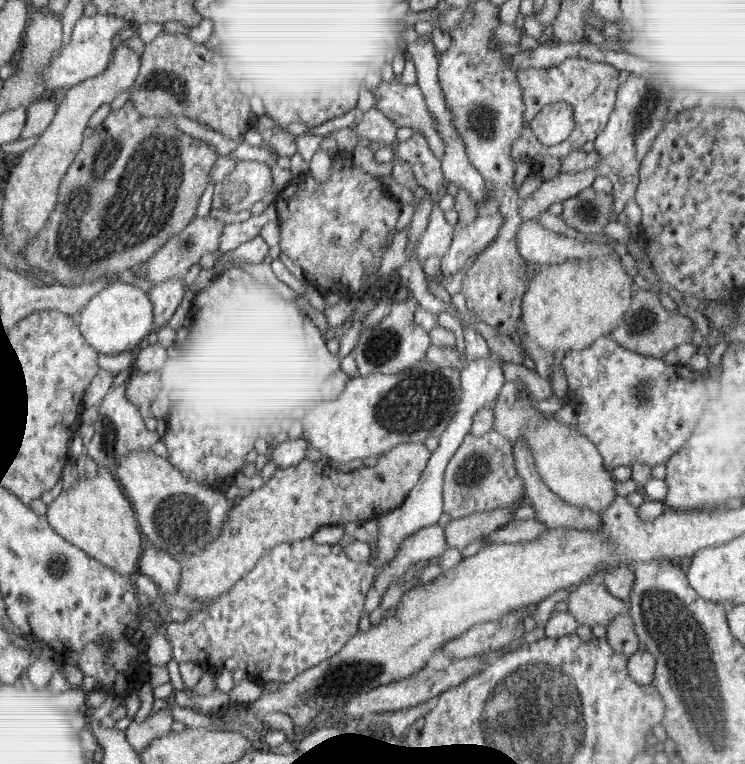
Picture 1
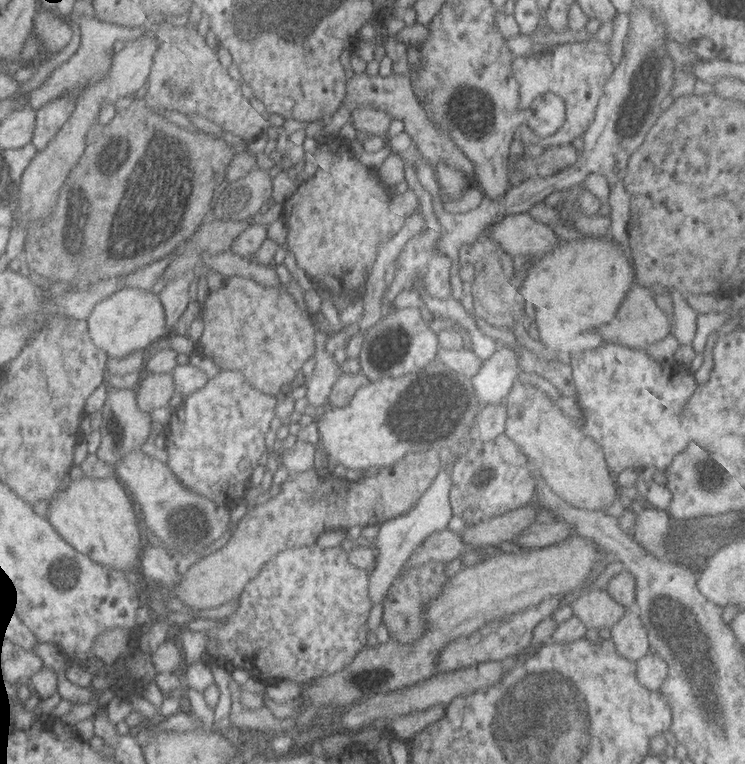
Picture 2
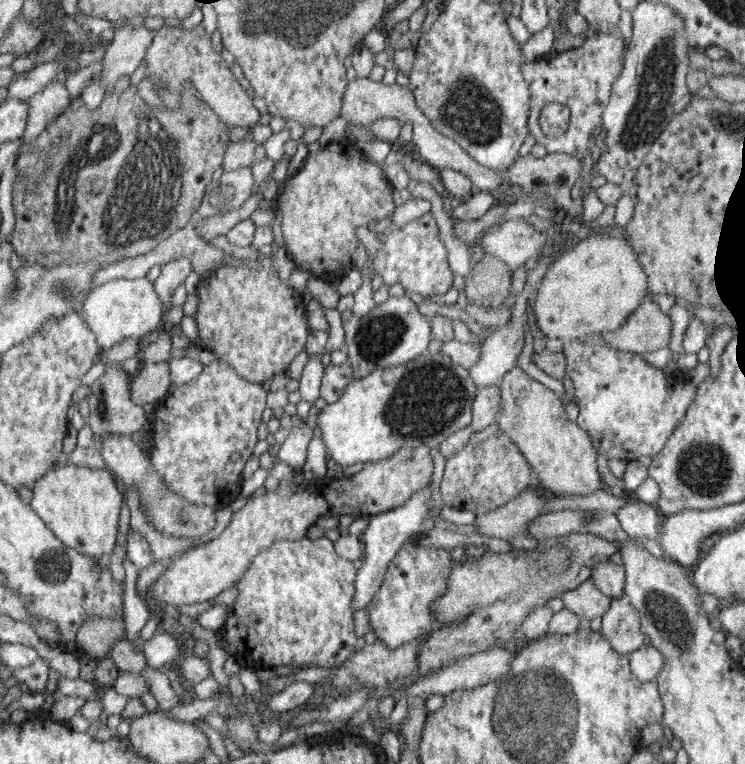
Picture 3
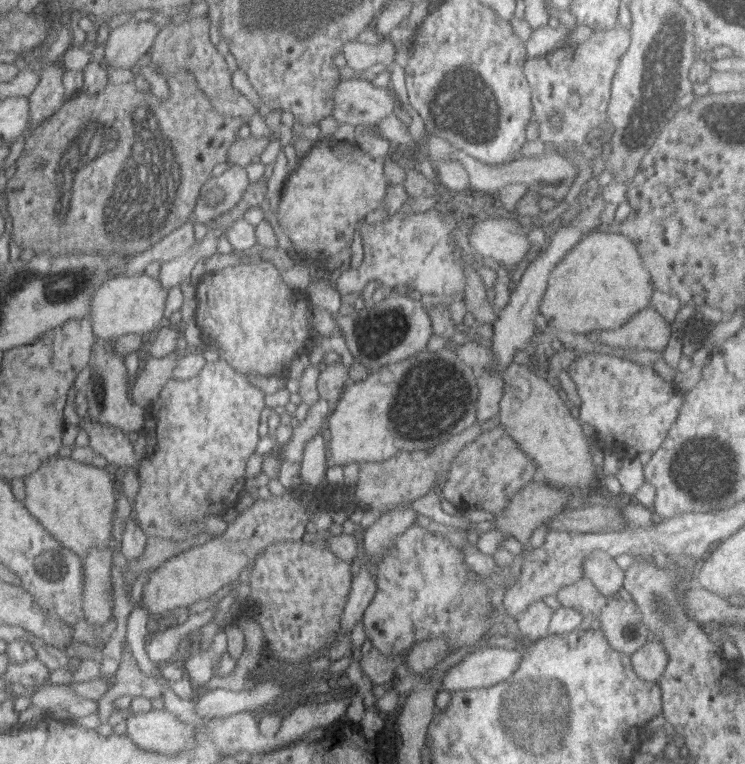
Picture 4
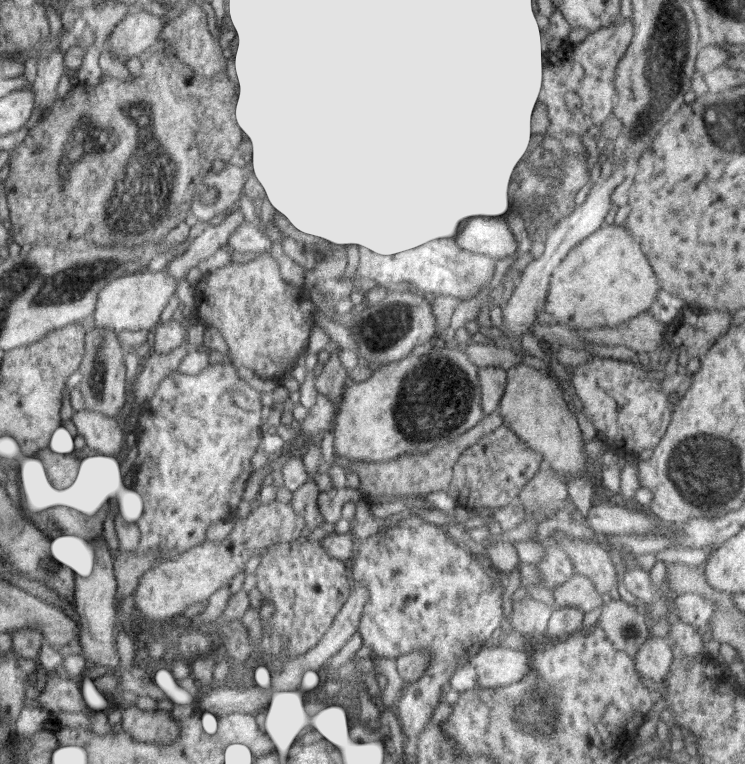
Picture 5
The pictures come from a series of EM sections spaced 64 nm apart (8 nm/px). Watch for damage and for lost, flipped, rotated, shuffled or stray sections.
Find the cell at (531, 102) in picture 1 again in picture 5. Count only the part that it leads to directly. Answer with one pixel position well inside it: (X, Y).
(577, 84)

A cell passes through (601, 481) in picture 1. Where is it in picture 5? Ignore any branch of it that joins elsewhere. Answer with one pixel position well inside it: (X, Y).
(532, 405)

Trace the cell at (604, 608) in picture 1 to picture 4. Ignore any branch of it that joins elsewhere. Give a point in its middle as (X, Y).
(583, 596)

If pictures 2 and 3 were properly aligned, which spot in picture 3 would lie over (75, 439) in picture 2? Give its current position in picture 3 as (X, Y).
(67, 432)

